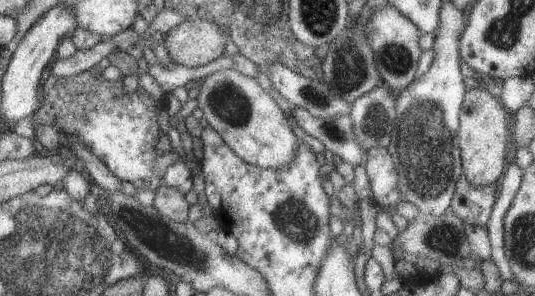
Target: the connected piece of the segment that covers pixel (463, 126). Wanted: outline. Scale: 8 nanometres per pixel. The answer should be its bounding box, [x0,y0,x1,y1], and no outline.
[456,84,508,186]

